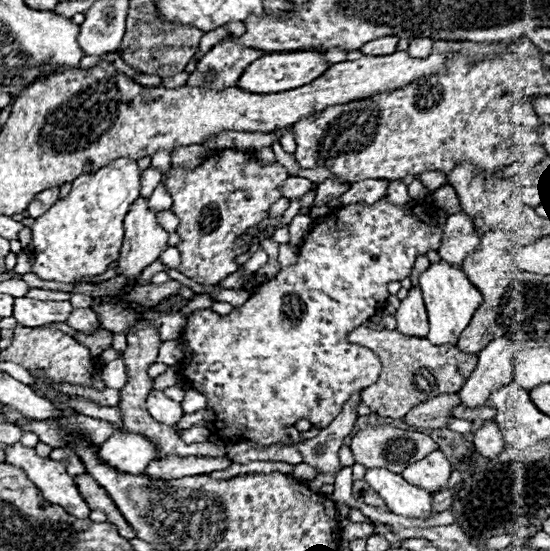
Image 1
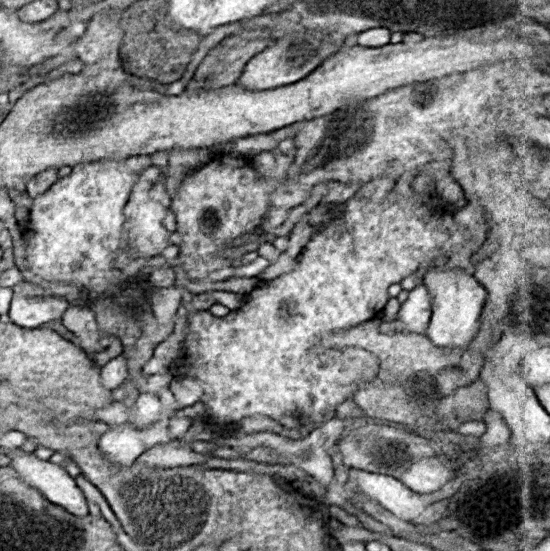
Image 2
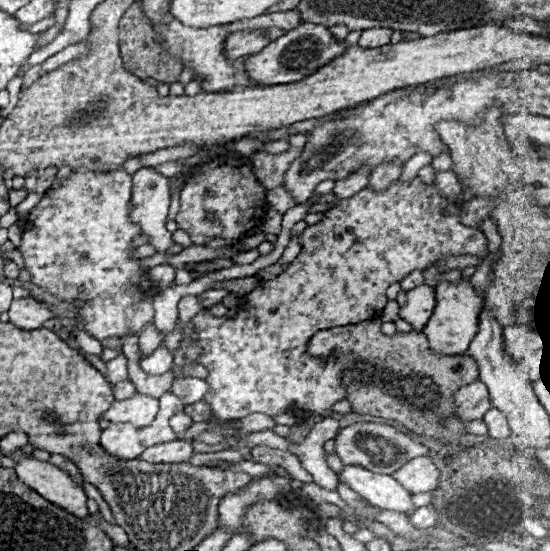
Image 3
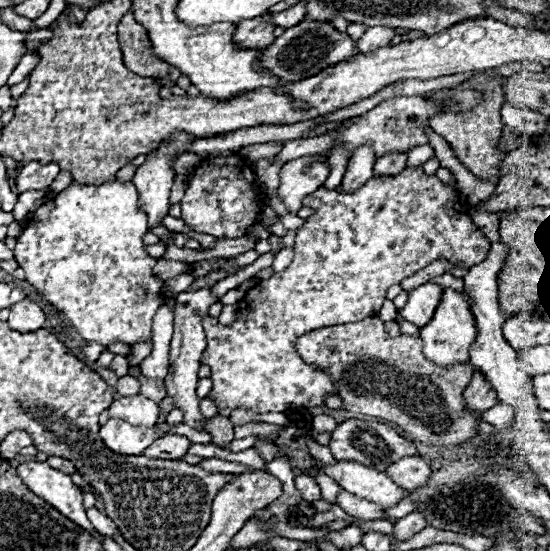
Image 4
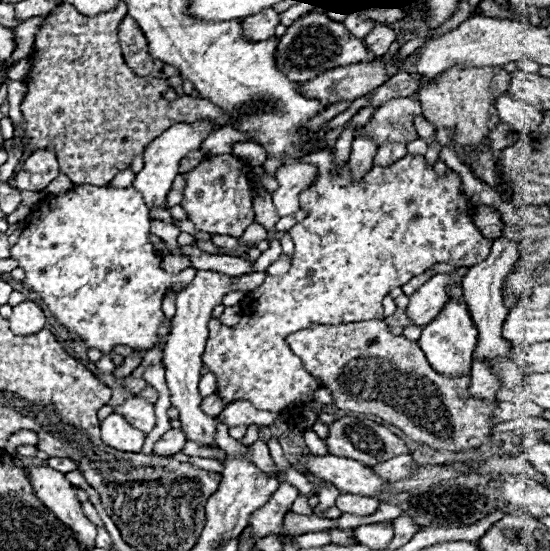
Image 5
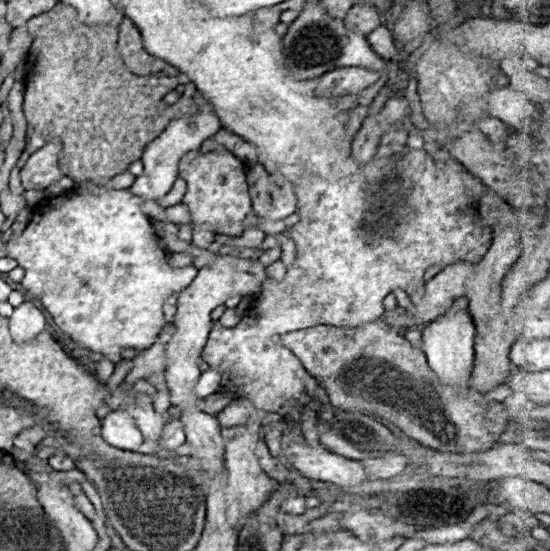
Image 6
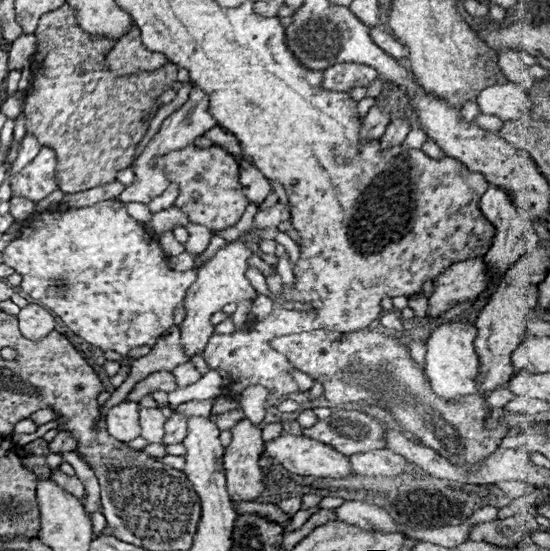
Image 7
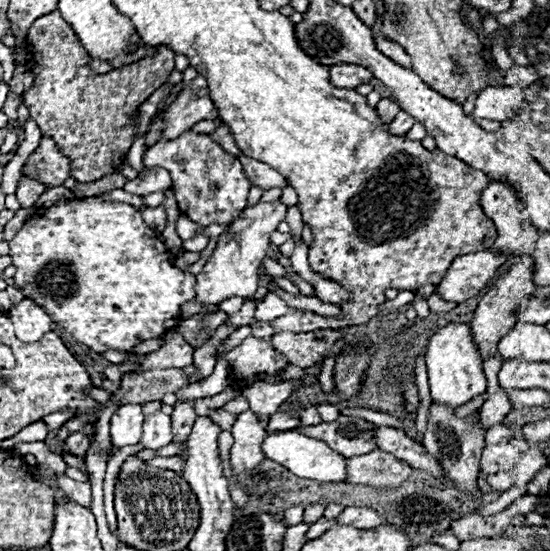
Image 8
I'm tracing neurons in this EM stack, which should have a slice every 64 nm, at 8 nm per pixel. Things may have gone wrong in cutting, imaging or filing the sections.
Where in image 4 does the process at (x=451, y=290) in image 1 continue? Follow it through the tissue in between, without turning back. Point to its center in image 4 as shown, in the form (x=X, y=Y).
(x=447, y=339)

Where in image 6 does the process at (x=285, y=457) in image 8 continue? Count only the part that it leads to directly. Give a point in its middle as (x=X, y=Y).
(x=317, y=464)

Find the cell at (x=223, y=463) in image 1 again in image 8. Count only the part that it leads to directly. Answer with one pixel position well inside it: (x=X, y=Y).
(x=184, y=414)

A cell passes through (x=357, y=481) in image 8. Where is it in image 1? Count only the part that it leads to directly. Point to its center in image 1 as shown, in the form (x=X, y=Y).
(x=434, y=471)

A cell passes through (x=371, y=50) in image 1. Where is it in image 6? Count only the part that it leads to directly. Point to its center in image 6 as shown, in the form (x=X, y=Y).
(x=381, y=41)

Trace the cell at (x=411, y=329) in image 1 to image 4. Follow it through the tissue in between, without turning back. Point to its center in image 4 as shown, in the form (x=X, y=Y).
(x=423, y=302)

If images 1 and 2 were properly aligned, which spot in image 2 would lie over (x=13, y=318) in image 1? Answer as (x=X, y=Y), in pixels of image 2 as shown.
(x=9, y=317)

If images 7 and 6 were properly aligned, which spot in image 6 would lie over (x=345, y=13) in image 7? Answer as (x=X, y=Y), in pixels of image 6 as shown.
(x=344, y=19)

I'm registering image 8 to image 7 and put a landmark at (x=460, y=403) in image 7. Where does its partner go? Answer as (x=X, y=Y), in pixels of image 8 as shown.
(x=454, y=399)

